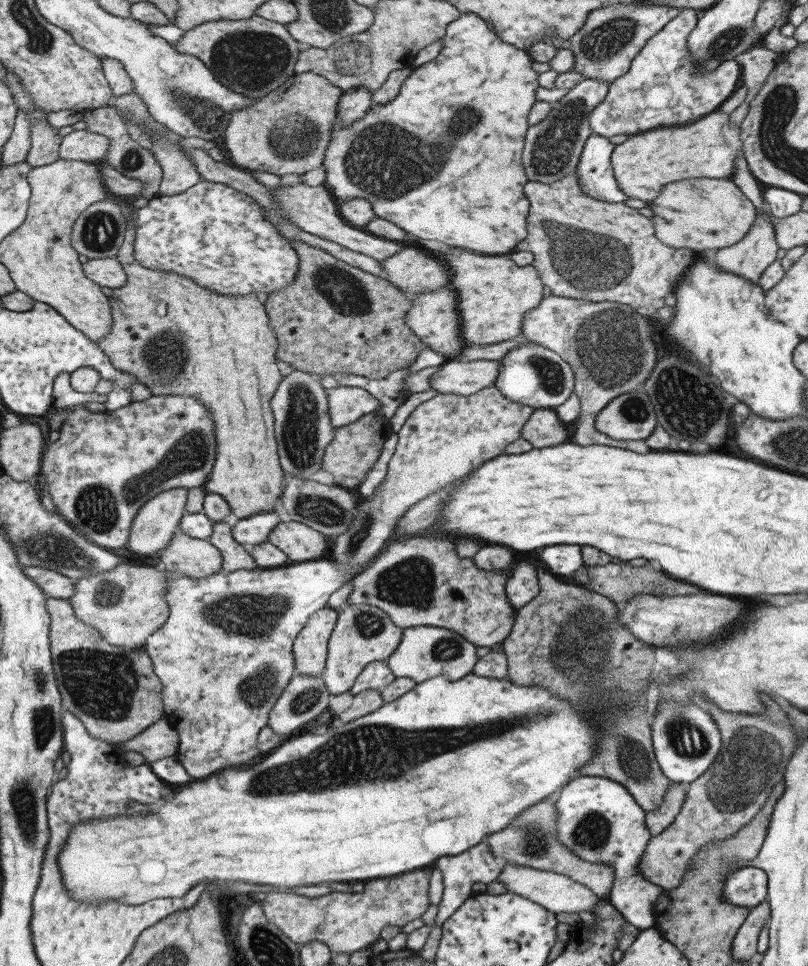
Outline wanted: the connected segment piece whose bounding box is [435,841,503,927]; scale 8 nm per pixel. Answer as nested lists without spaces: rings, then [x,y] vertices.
[[[485,841],[478,842],[475,846],[456,854],[455,856],[440,856],[435,862],[435,869],[441,871],[442,876],[442,895],[437,905],[437,914],[435,916],[435,927],[439,927],[464,900],[467,900],[473,892],[471,886],[473,884],[489,884],[498,878],[498,874],[502,869],[503,862],[494,857]]]

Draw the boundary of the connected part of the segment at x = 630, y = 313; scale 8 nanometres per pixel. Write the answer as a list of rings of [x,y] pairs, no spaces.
[[[555,295],[545,296],[539,301],[537,306],[531,308],[530,311],[525,312],[524,317],[522,318],[521,323],[521,334],[528,340],[529,343],[535,343],[543,348],[547,348],[547,350],[551,350],[556,352],[569,366],[574,374],[574,387],[572,393],[577,396],[580,402],[580,411],[578,412],[578,418],[575,420],[575,432],[573,432],[573,438],[570,441],[573,444],[577,444],[577,446],[590,446],[590,445],[604,445],[612,448],[625,449],[626,443],[624,441],[613,440],[605,435],[601,435],[601,433],[595,431],[594,426],[594,418],[595,415],[613,398],[619,396],[621,393],[627,391],[635,390],[635,386],[640,382],[644,382],[644,380],[649,376],[654,364],[655,358],[657,358],[657,354],[655,354],[655,344],[653,344],[653,340],[651,339],[651,326],[647,323],[647,318],[641,316],[638,312],[635,312],[630,306],[625,304],[619,304],[615,301],[586,301],[586,300],[577,300],[570,299]]]

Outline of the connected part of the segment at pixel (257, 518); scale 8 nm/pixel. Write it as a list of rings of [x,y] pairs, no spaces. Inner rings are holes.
[[[276,511],[258,512],[239,519],[232,527],[232,537],[249,551],[256,544],[267,541],[271,529],[279,522]]]

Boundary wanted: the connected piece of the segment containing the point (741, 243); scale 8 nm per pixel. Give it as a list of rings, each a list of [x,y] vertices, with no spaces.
[[[767,207],[758,215],[756,210],[756,219],[749,227],[749,230],[741,240],[735,242],[731,246],[717,249],[715,256],[715,266],[724,271],[742,276],[757,285],[761,272],[775,260],[775,252],[779,250],[778,244],[774,238],[774,228],[772,225],[772,217],[767,211]]]

